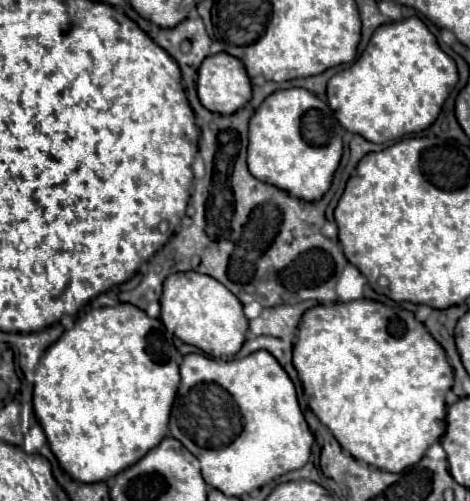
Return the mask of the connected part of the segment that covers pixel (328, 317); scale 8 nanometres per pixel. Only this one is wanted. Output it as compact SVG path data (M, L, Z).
M356 299L356 301L350 301L350 303L334 303L334 305L316 305L312 309L308 309L304 313L300 321L300 327L298 327L298 341L294 343L294 367L298 371L298 377L302 381L302 389L304 389L304 399L308 403L308 407L312 409L312 413L322 421L322 425L326 425L330 429L330 433L336 437L336 441L340 443L340 447L344 451L348 451L352 457L368 463L368 465L374 465L378 469L384 469L384 471L392 471L392 473L398 473L414 463L418 463L426 449L438 441L438 437L442 437L444 429L446 429L446 401L444 401L444 395L446 391L452 387L454 383L454 375L452 375L452 367L446 359L446 353L444 349L440 347L438 341L434 341L434 337L428 333L428 329L416 321L414 313L406 311L406 309L400 309L400 307L388 307L380 301L372 301L372 299Z

